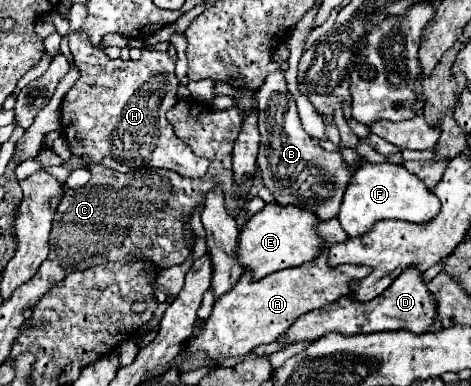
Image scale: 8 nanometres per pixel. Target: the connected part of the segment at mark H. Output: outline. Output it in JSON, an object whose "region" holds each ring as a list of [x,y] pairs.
{"region":[[[76,30],[70,34],[70,52],[82,76],[62,100],[60,126],[66,138],[68,150],[72,152],[70,160],[62,162],[62,166],[66,166],[68,170],[76,170],[76,168],[90,170],[90,166],[94,164],[104,164],[106,168],[112,168],[118,172],[134,172],[138,168],[154,166],[154,168],[174,170],[186,178],[200,178],[206,174],[208,160],[194,156],[192,148],[186,142],[182,142],[178,136],[174,136],[172,124],[166,120],[166,112],[178,102],[176,100],[178,78],[174,74],[174,60],[166,52],[144,50],[142,58],[136,62],[122,60],[122,58],[108,60],[106,52],[102,48],[92,46],[90,36],[86,36],[86,32],[82,30]]]}

